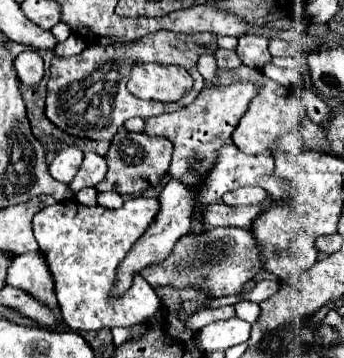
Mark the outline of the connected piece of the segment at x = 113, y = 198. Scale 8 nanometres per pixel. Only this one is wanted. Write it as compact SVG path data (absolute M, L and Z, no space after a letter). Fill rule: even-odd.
M115 191L109 193L97 193L97 203L105 209L119 209L123 205L123 197Z

